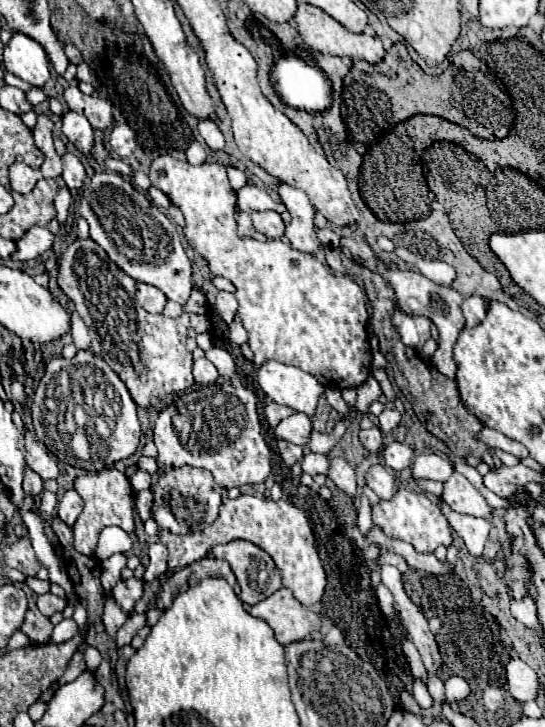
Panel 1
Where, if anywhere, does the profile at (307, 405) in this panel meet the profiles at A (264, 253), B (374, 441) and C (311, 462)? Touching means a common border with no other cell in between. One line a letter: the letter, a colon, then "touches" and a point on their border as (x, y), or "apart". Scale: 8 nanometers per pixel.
A: touches (296, 367)
B: apart
C: apart

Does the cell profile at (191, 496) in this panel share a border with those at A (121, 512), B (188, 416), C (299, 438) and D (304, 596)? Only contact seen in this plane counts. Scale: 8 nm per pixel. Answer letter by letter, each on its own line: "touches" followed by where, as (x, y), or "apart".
A: apart
B: touches (204, 469)
C: apart
D: touches (190, 532)

